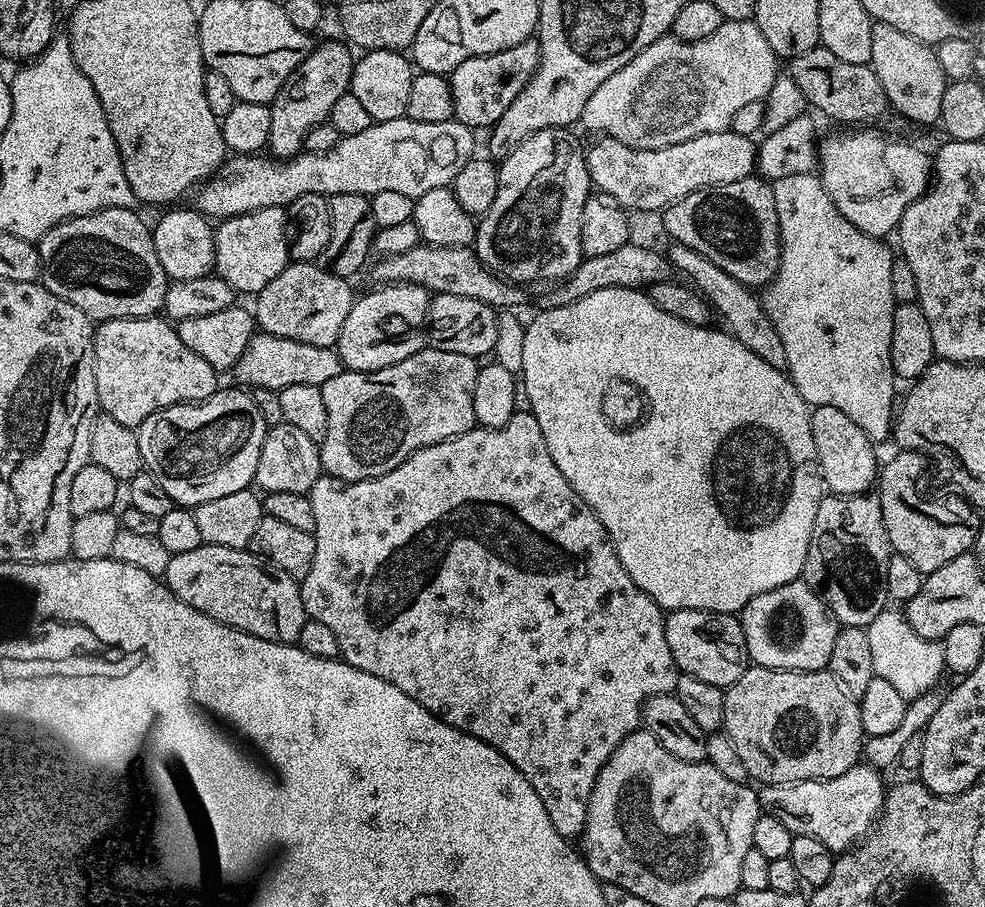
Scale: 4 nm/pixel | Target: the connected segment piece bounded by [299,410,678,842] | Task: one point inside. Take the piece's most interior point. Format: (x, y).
(473, 577)

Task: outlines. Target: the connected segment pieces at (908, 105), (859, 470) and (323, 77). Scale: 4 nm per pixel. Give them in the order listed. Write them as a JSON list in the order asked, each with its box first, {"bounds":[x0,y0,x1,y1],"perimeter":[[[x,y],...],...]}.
[{"bounds":[871,23,950,125],"perimeter":[[[873,23],[872,29],[874,50],[871,65],[874,74],[878,74],[878,82],[882,82],[882,90],[886,90],[891,111],[901,112],[916,124],[935,125],[942,114],[942,94],[950,83],[942,74],[942,66],[938,66],[935,51],[921,40],[910,38],[910,34],[894,30],[894,26]]]},{"bounds":[810,406,878,496],"perimeter":[[[822,406],[821,408],[812,408],[810,412],[812,418],[812,433],[814,434],[814,450],[818,454],[818,466],[820,467],[820,476],[824,479],[825,489],[829,493],[838,496],[858,496],[869,491],[868,488],[877,483],[878,480],[878,460],[876,464],[876,452],[874,449],[874,441],[865,434],[862,426],[858,426],[858,422],[854,422],[850,418],[846,418],[846,414],[842,414],[842,410],[838,410],[835,406]]]},{"bounds":[267,40,353,158],"perimeter":[[[328,40],[325,44],[317,43],[311,54],[293,70],[290,78],[286,78],[286,82],[272,99],[267,151],[273,157],[291,158],[300,155],[306,134],[310,134],[314,126],[325,123],[330,110],[334,110],[334,102],[338,102],[342,94],[350,91],[353,49],[347,43],[337,40]]]}]

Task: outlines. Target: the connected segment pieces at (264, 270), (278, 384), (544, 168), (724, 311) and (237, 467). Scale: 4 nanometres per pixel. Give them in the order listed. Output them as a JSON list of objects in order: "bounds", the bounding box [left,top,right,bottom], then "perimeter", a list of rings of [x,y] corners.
[{"bounds":[215,208,289,294],"perimeter":[[[263,208],[246,214],[223,217],[215,225],[215,275],[222,277],[237,294],[255,294],[274,282],[289,264],[288,249],[284,243],[284,208]]]},{"bounds":[234,331,345,393],"perimeter":[[[257,331],[256,335],[250,338],[250,346],[246,346],[246,350],[242,350],[242,358],[238,358],[234,375],[242,383],[248,384],[244,386],[249,389],[269,388],[280,393],[286,386],[320,386],[330,382],[330,378],[338,378],[338,374],[342,371],[345,371],[345,367],[335,347],[310,346],[306,342],[294,342],[290,338],[278,338],[269,332]]]},{"bounds":[474,128,594,286],"perimeter":[[[547,128],[546,130],[538,130],[534,134],[530,134],[517,144],[514,151],[509,156],[504,157],[498,164],[500,173],[498,174],[498,194],[494,194],[494,206],[490,206],[490,210],[485,216],[479,217],[476,225],[476,242],[474,251],[476,257],[491,272],[503,278],[505,281],[521,286],[529,286],[528,284],[536,284],[539,280],[552,280],[548,282],[563,282],[567,276],[574,274],[574,270],[579,266],[581,260],[584,259],[584,251],[582,250],[582,210],[586,206],[586,198],[593,191],[594,185],[590,174],[588,173],[588,157],[585,149],[580,148],[580,144],[576,141],[576,136],[572,130],[568,128]]]},{"bounds":[666,242,787,370],"perimeter":[[[675,242],[669,243],[669,245],[669,248],[666,248],[666,255],[673,269],[679,275],[681,272],[682,275],[689,276],[689,278],[684,278],[691,281],[696,291],[712,305],[718,316],[724,319],[723,327],[731,332],[734,338],[738,338],[738,342],[742,342],[742,346],[746,346],[746,350],[758,354],[758,358],[762,358],[762,362],[770,362],[770,366],[781,370],[787,369],[786,350],[782,346],[782,338],[778,338],[778,330],[774,330],[774,322],[770,322],[761,297],[753,289],[747,288],[742,282],[738,282],[738,278],[730,278],[730,274],[726,274],[726,270],[722,270],[722,266],[714,266],[714,262],[710,262],[710,258],[698,254],[698,250],[690,250],[690,246],[682,246]]]},{"bounds":[136,390,265,506],"perimeter":[[[218,390],[209,400],[194,404],[175,404],[150,414],[150,418],[140,424],[136,437],[138,446],[142,446],[145,469],[152,472],[158,482],[162,482],[162,487],[166,489],[166,494],[170,494],[173,505],[195,506],[210,502],[210,498],[234,494],[234,490],[242,490],[255,481],[258,454],[262,450],[265,431],[262,414],[258,414],[258,406],[254,406],[247,391]]]}]

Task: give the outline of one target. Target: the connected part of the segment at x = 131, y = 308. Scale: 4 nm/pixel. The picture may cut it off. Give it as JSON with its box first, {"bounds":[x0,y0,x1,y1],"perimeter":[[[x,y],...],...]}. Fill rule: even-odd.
{"bounds":[38,208,170,322],"perimeter":[[[107,208],[73,220],[64,220],[51,228],[38,242],[44,287],[58,294],[58,298],[78,306],[78,310],[82,310],[94,322],[157,315],[164,307],[170,281],[162,270],[162,262],[158,262],[152,241],[152,228],[144,225],[138,213],[131,208]]]}

